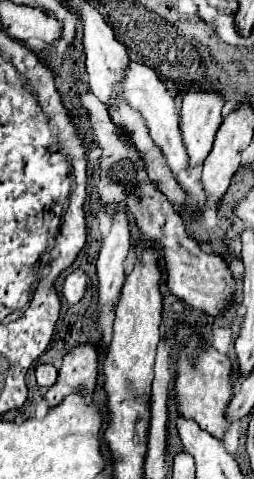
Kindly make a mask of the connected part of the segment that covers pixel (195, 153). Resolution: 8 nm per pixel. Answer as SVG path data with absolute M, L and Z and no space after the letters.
M195 89L183 97L181 135L191 165L203 163L211 151L215 133L223 121L223 95L213 89Z

